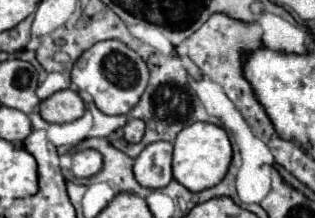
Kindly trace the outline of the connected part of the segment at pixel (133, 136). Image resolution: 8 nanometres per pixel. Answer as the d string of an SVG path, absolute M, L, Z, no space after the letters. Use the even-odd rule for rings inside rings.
M128 120L126 126L122 128L124 132L124 140L128 144L138 144L144 136L144 122L142 120Z

